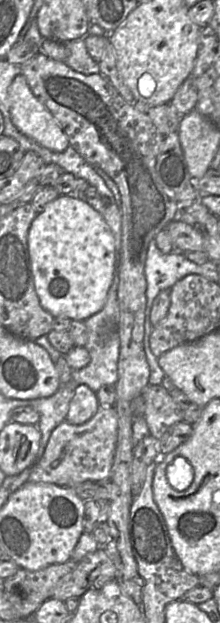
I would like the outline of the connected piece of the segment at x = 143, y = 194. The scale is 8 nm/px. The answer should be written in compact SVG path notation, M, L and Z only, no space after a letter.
M39 53L21 67L23 75L36 98L49 110L66 133L69 144L93 167L100 167L117 184L123 205L122 215L122 256L118 285L120 356L118 361L118 381L116 383L115 409L118 413L118 437L110 479L118 487L118 495L110 501L107 523L109 540L103 544L107 555L116 567L116 581L121 591L141 606L143 581L138 572L129 537L129 515L133 503L131 473L134 457L133 422L131 402L150 385L150 367L144 350L144 321L146 310L147 282L144 273L150 242L175 219L177 201L164 189L156 173L156 160L165 136L157 129L151 118L139 112L126 102L112 83L101 73L84 75L71 69L66 63Z

